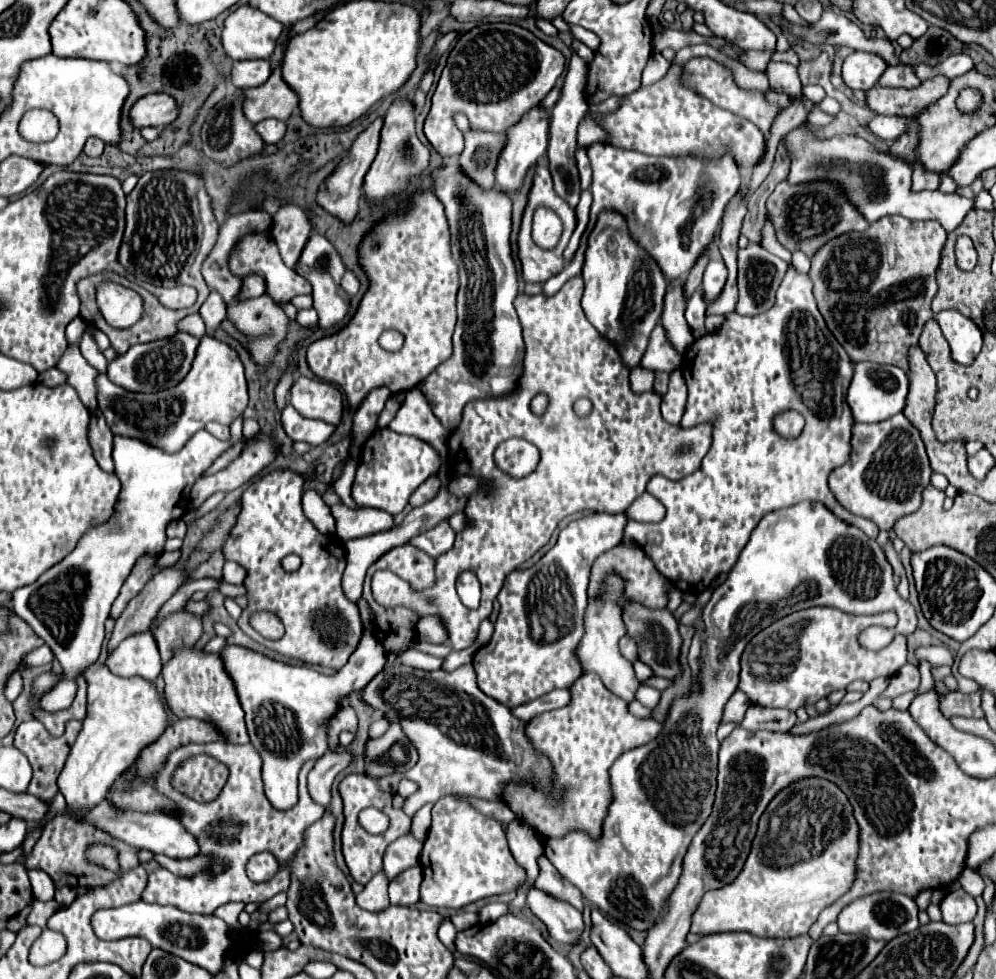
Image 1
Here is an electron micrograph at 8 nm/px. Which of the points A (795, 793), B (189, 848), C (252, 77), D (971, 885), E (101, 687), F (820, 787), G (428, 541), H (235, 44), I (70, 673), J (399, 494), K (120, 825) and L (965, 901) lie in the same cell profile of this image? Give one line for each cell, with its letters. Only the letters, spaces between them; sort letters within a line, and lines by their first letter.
A F
B K
C
D
E
G
H
I
J
L

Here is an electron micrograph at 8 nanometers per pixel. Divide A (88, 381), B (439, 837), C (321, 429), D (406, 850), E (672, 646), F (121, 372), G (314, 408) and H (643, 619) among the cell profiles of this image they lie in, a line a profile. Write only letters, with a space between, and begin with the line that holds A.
A
B
C
D
E H
F
G

